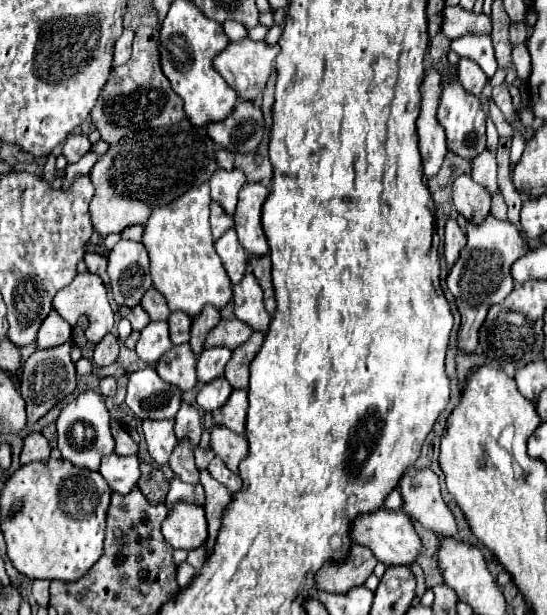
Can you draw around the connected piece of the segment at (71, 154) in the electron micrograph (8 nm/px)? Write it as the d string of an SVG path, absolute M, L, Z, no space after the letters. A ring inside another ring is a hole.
M73 133L67 137L67 141L63 145L63 155L69 163L77 163L89 149L91 149L91 143L89 143L87 135Z

